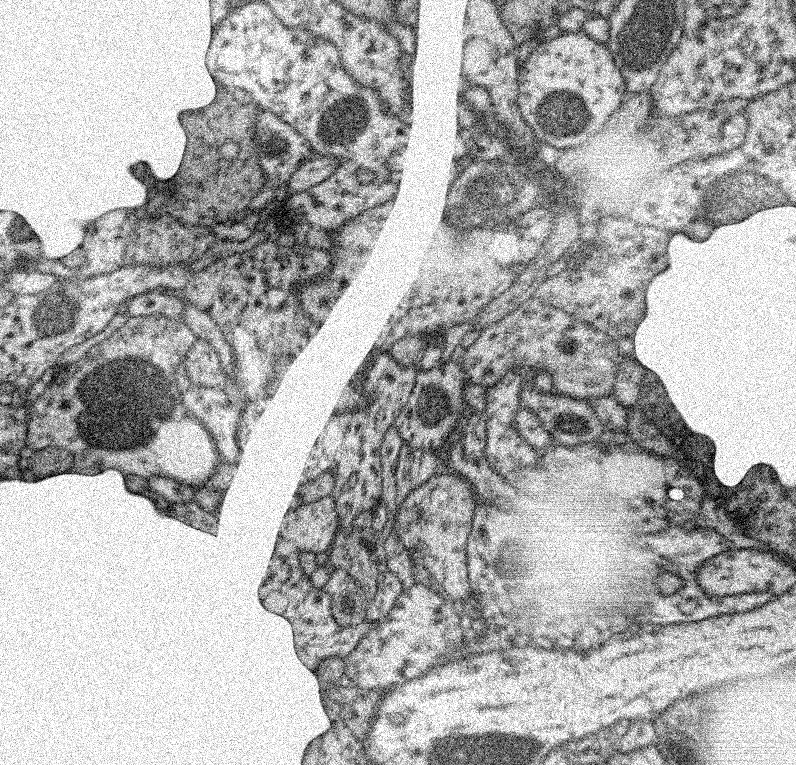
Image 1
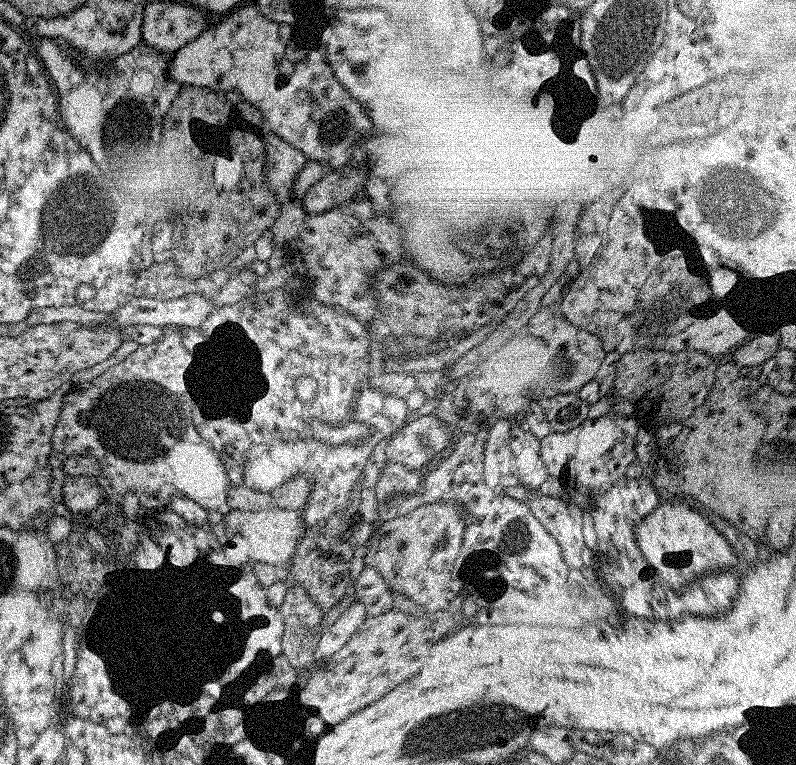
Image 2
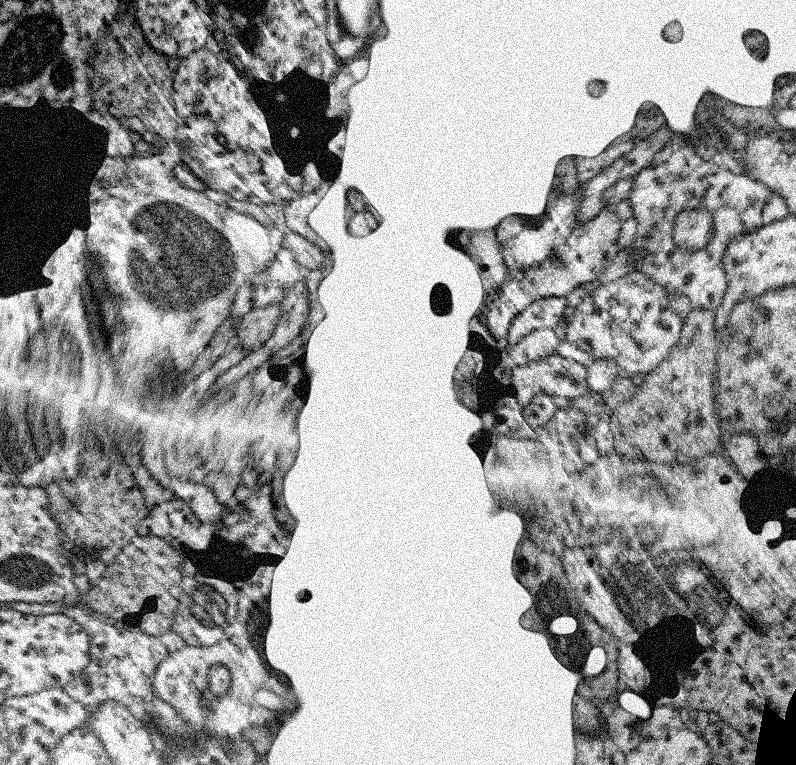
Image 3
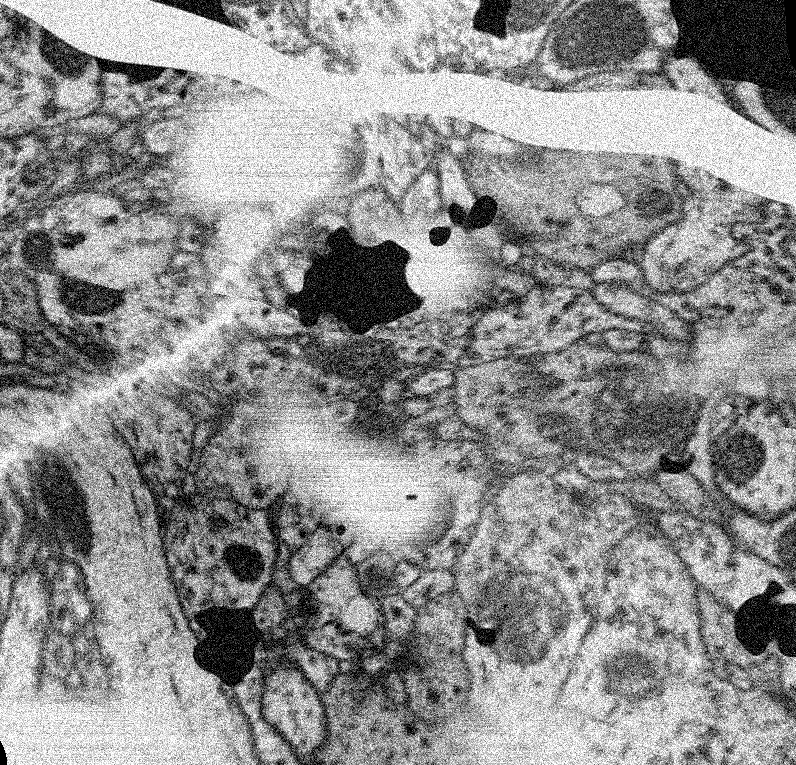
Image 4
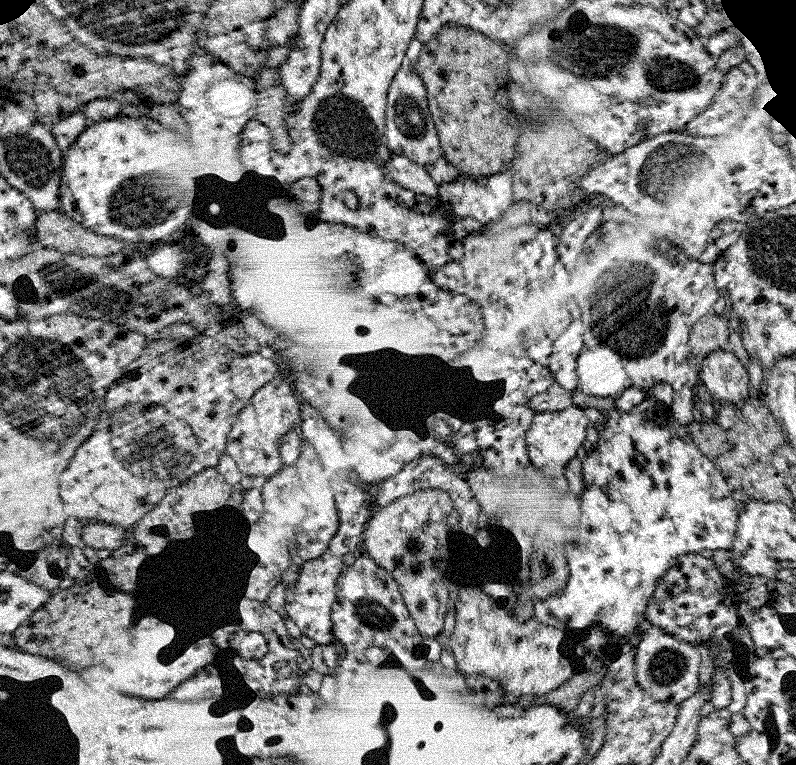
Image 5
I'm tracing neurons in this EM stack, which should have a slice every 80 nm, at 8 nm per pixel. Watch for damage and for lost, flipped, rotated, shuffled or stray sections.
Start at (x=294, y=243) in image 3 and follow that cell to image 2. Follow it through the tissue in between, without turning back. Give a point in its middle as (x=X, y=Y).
(x=295, y=494)

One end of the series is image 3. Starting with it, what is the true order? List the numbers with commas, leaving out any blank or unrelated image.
3, 5, 1, 2, 4

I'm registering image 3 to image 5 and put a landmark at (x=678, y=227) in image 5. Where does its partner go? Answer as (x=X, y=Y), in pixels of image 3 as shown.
(x=68, y=280)

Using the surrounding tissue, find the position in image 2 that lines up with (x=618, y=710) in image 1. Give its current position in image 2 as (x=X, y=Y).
(x=616, y=716)

